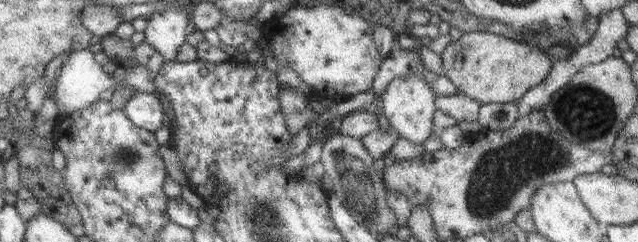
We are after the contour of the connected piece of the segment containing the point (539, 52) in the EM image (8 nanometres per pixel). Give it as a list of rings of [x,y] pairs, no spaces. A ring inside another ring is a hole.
[[[485,31],[461,32],[457,41],[451,42],[443,49],[440,58],[443,75],[458,89],[458,93],[466,95],[480,104],[517,102],[530,87],[543,81],[553,65],[540,47]]]

